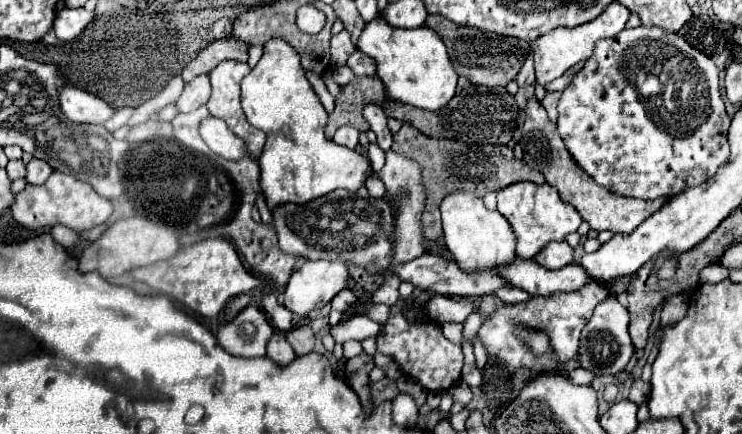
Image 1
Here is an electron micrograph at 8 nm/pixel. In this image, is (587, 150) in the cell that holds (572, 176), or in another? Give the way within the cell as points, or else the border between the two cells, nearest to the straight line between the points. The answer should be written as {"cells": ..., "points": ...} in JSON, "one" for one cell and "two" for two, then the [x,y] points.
{"cells":"two","points":[[562,139],[576,165],[599,185]]}

